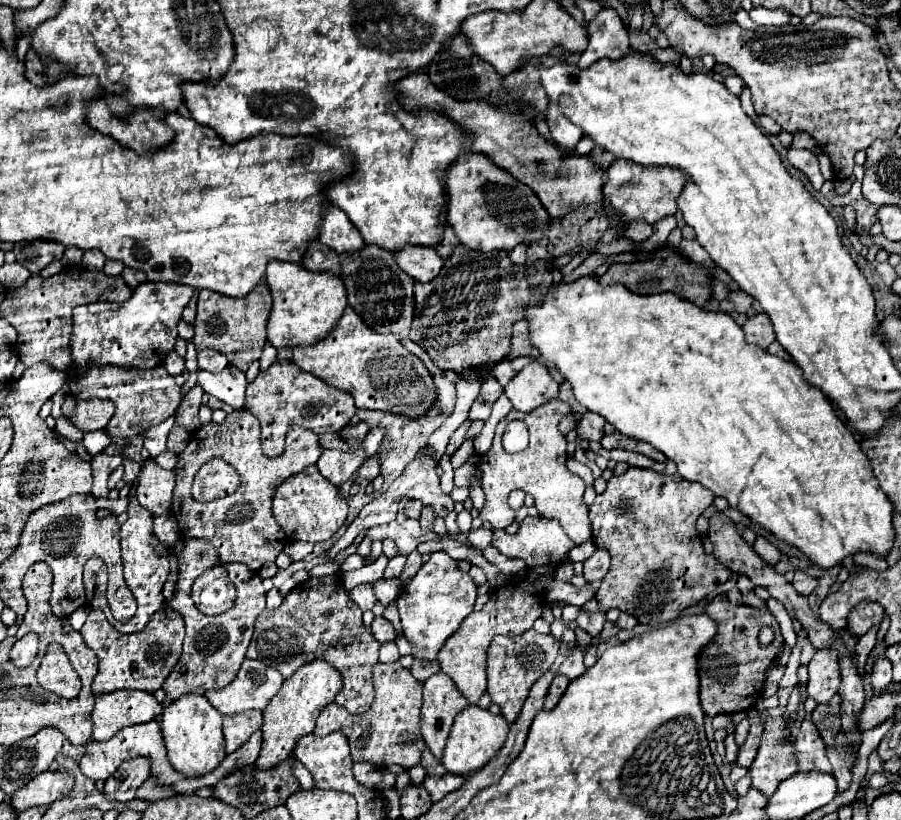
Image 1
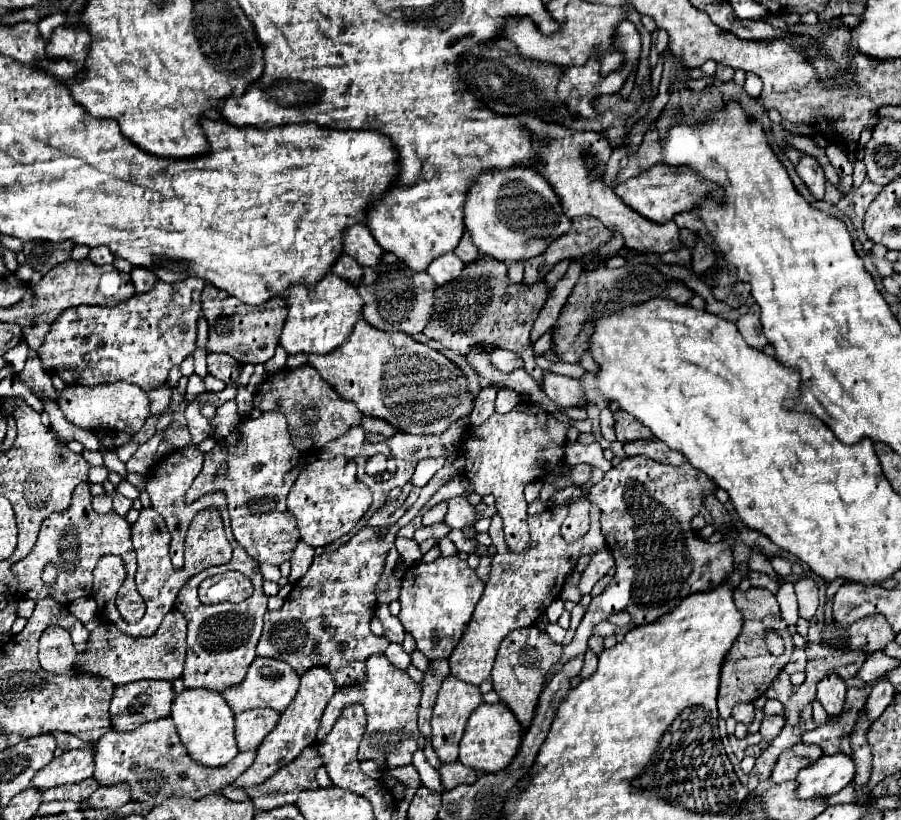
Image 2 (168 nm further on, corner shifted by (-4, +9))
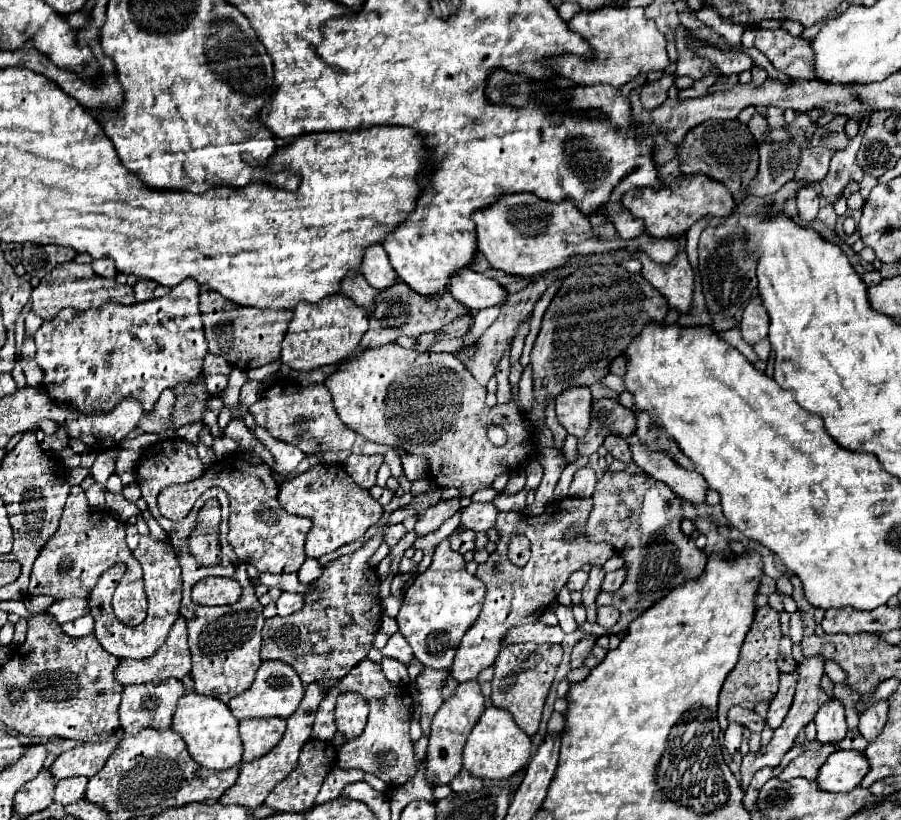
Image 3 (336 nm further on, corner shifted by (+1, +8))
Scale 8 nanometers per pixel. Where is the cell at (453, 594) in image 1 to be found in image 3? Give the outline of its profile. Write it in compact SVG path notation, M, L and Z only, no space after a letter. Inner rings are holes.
M444 539L424 573L414 577L414 583L404 593L402 609L396 617L400 633L408 639L414 657L432 669L448 669L452 665L458 643L468 627L476 621L484 603L484 583L476 575L466 573L466 561L460 553L450 549L449 539Z

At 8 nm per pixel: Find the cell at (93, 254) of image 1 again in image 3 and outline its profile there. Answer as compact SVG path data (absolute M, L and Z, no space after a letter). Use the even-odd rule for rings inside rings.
M94 259L92 269L100 277L114 277L116 275L116 267L114 267L112 259Z

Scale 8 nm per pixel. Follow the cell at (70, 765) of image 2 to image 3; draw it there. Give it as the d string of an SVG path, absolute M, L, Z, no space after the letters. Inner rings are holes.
M118 731L116 735L110 735L102 743L82 743L74 749L62 753L60 757L56 757L56 761L52 763L52 767L48 771L54 779L92 777L104 767L106 759L116 749L120 739L122 739L122 731Z

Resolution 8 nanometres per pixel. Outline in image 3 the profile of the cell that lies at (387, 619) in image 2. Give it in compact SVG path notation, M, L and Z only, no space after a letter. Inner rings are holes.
M396 631L394 635L390 635L386 647L382 649L382 655L394 657L394 659L406 663L406 665L408 665L410 659L414 657L414 655L412 655L412 649L408 647L408 641L404 639L404 635L400 635L400 631Z

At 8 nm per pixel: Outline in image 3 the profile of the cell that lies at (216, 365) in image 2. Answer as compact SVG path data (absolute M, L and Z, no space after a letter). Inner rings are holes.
M204 375L204 383L206 383L210 393L220 393L226 387L228 377L224 377L224 375Z

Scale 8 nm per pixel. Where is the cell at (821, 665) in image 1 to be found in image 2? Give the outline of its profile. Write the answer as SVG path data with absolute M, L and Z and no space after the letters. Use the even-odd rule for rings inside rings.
M835 674L823 678L817 684L817 700L825 708L829 720L835 720L843 714L843 710L845 710L845 692L847 692L847 688L845 688L843 680Z

